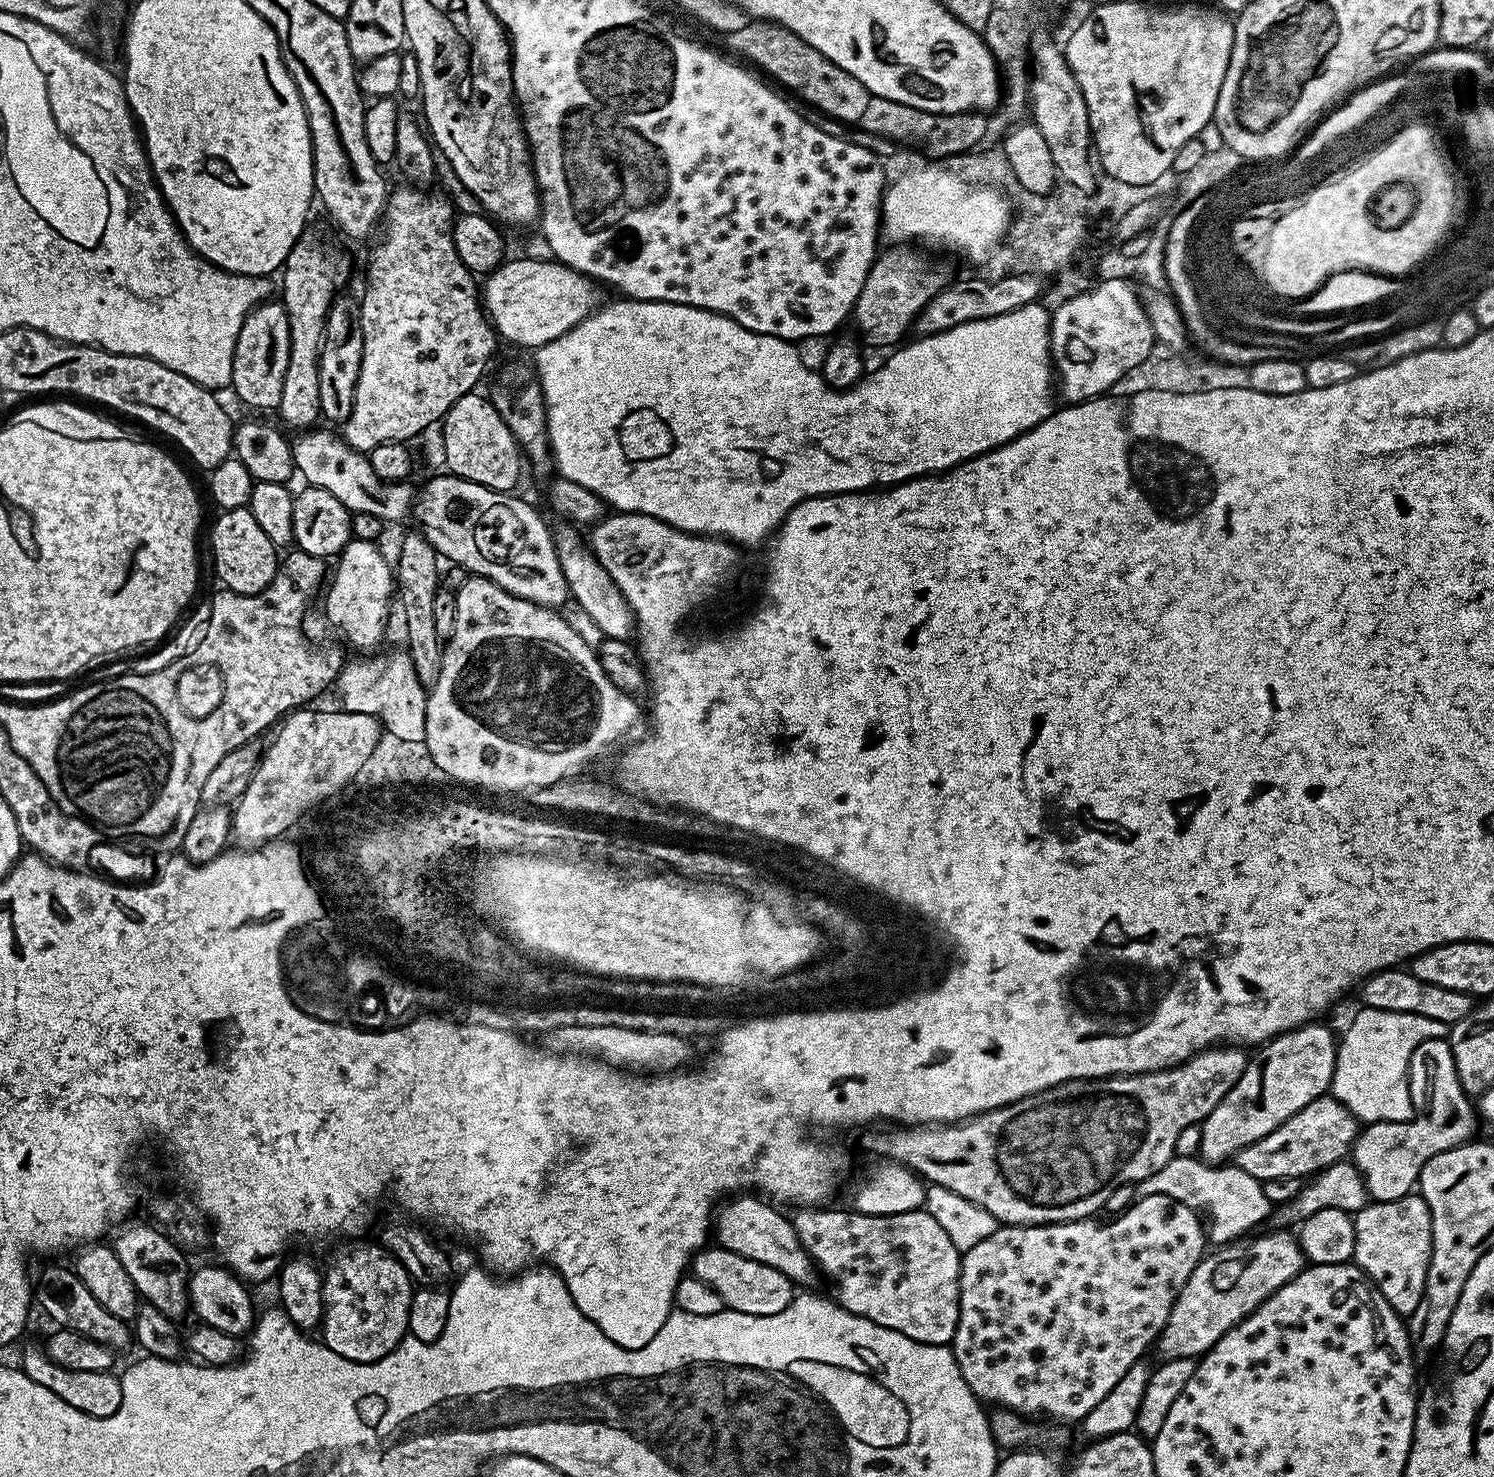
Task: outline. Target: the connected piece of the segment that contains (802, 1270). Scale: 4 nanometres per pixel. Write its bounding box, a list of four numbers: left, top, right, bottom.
[714,1194,818,1285]

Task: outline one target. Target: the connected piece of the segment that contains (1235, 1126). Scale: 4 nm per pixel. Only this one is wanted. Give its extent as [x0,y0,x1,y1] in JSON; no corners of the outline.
[1198,1022,1337,1165]

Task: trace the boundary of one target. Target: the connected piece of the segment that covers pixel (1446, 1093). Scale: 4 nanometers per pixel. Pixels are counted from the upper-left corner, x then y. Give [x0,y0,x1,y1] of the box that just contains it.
[1350,1039,1478,1202]

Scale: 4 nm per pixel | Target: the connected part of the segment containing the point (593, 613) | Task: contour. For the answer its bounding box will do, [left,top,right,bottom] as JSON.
[552,526,637,640]

